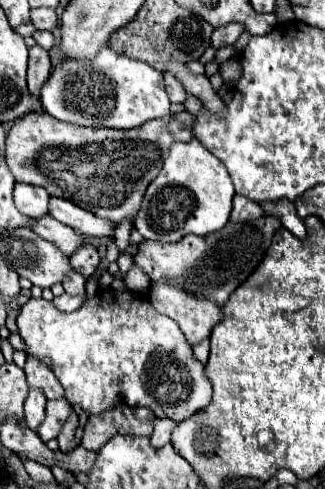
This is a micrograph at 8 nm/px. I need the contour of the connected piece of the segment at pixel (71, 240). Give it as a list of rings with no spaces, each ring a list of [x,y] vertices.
[[[44,216],[38,218],[32,226],[30,226],[40,238],[52,242],[54,246],[58,246],[62,250],[62,254],[66,254],[66,258],[70,258],[78,248],[82,248],[84,244],[84,236],[80,236],[74,228],[60,224],[58,220]]]

